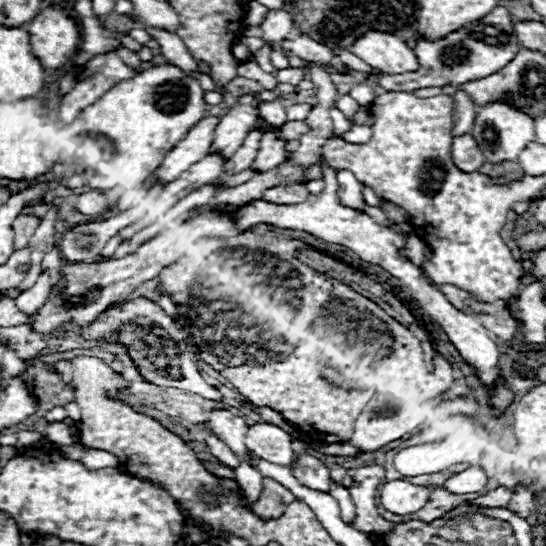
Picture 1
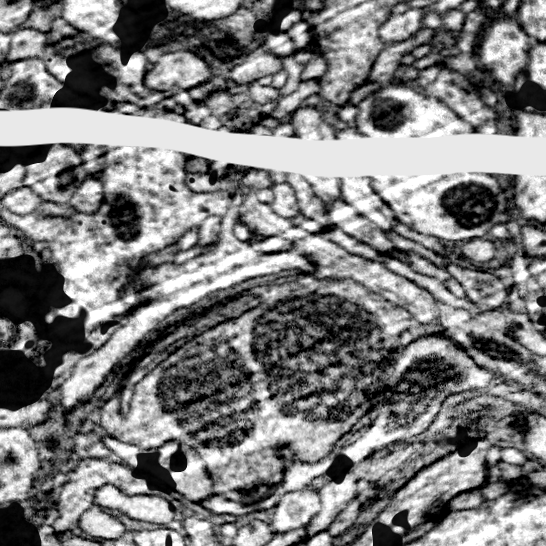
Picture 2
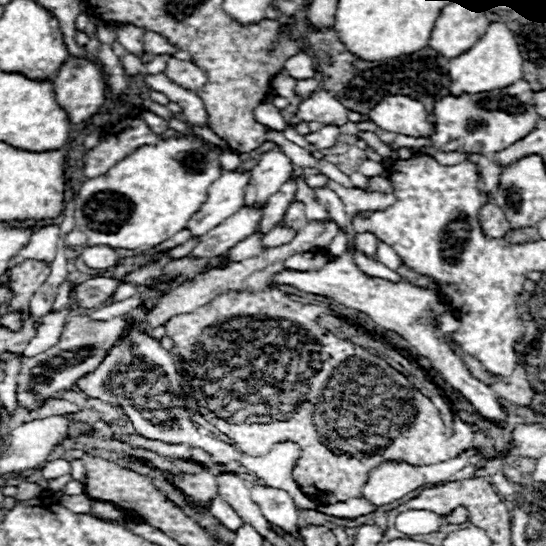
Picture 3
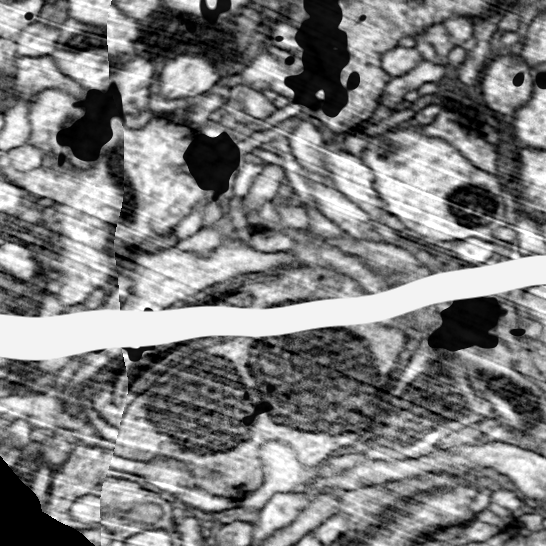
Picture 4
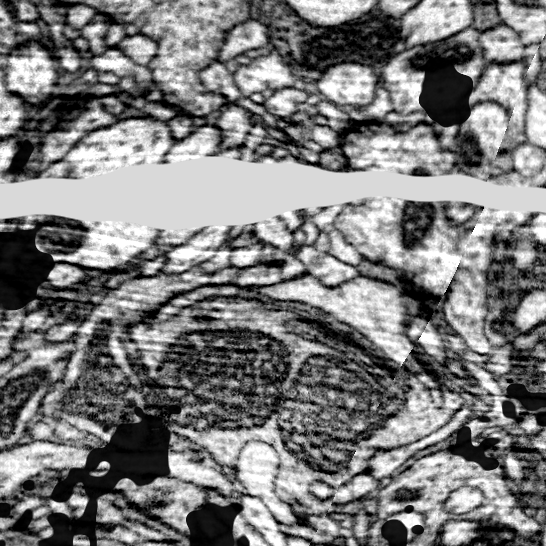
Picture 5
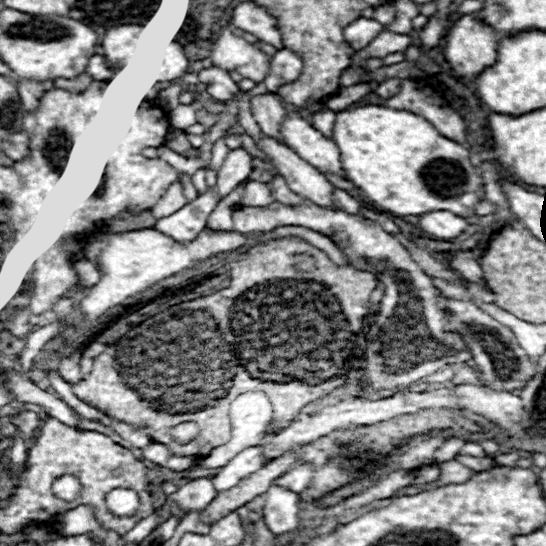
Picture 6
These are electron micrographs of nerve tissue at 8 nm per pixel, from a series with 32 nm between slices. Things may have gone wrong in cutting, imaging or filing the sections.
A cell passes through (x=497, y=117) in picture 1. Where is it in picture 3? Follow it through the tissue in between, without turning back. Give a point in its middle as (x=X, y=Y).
(x=527, y=194)

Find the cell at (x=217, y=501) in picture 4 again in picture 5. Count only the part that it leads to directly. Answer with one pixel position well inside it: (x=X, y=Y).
(x=358, y=486)

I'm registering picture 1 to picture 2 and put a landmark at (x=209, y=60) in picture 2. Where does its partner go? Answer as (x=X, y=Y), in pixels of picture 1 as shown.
(x=349, y=38)

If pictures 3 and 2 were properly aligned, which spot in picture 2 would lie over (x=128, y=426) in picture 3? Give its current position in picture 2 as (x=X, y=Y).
(x=443, y=419)

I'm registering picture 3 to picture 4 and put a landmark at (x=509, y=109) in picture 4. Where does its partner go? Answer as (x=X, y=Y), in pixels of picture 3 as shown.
(x=76, y=110)

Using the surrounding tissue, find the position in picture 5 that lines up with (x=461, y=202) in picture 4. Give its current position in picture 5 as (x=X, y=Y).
(x=74, y=231)

